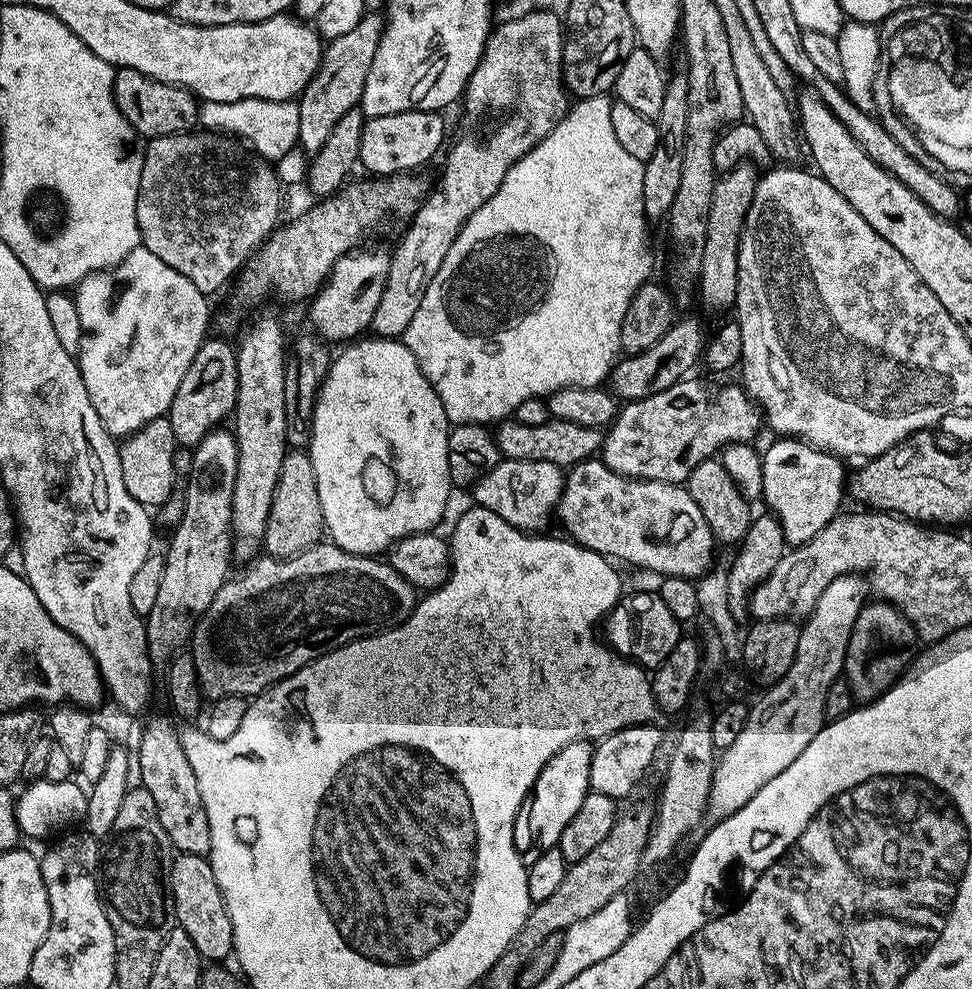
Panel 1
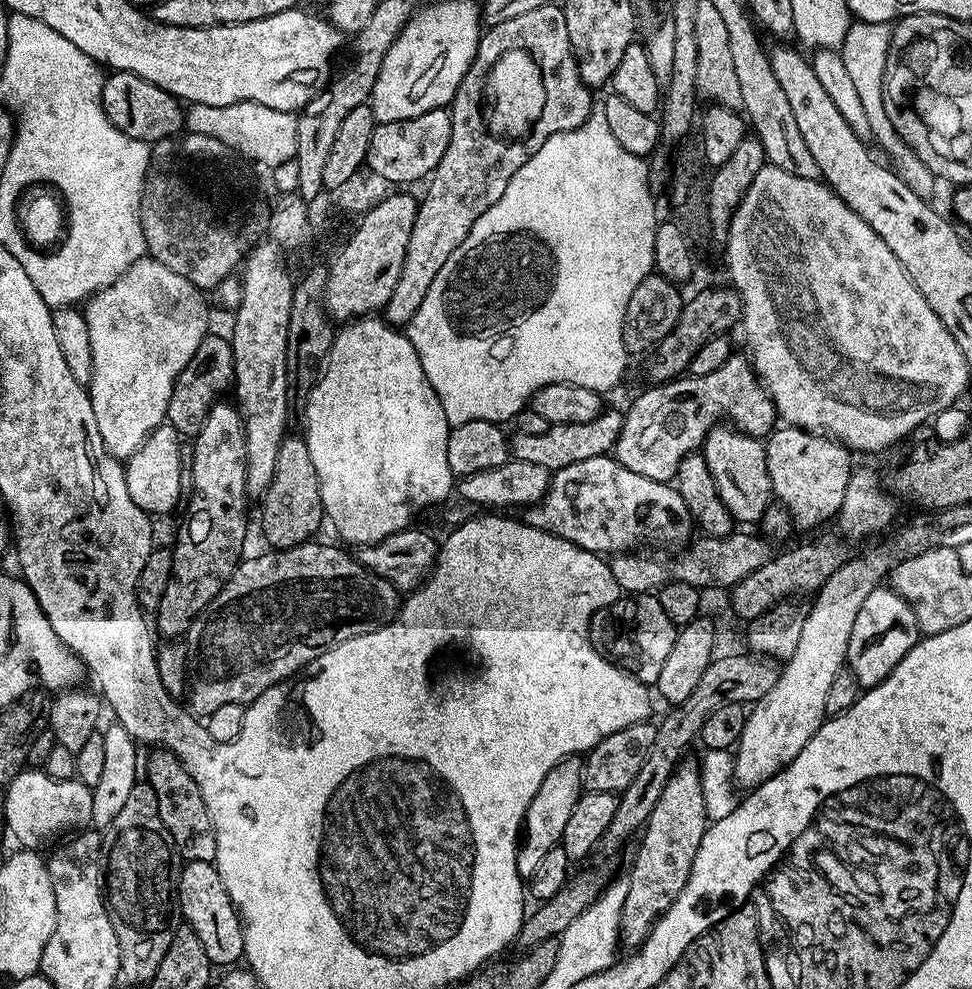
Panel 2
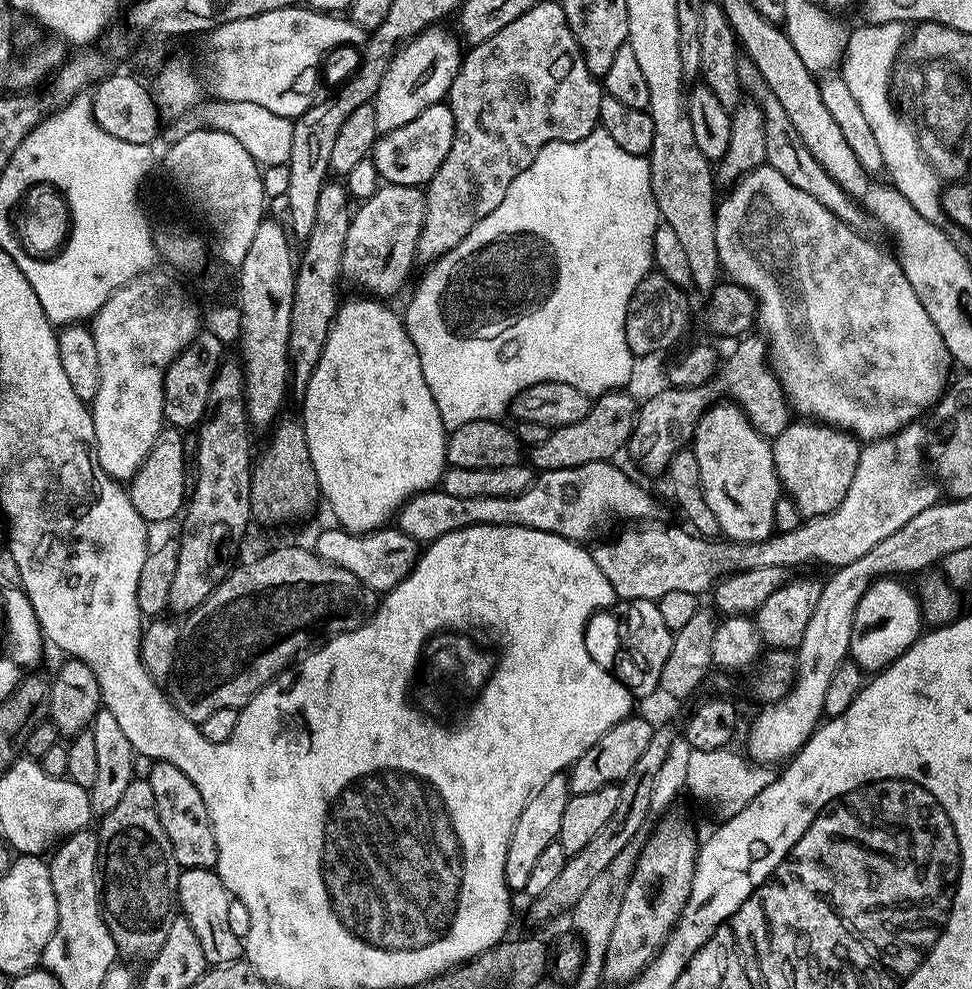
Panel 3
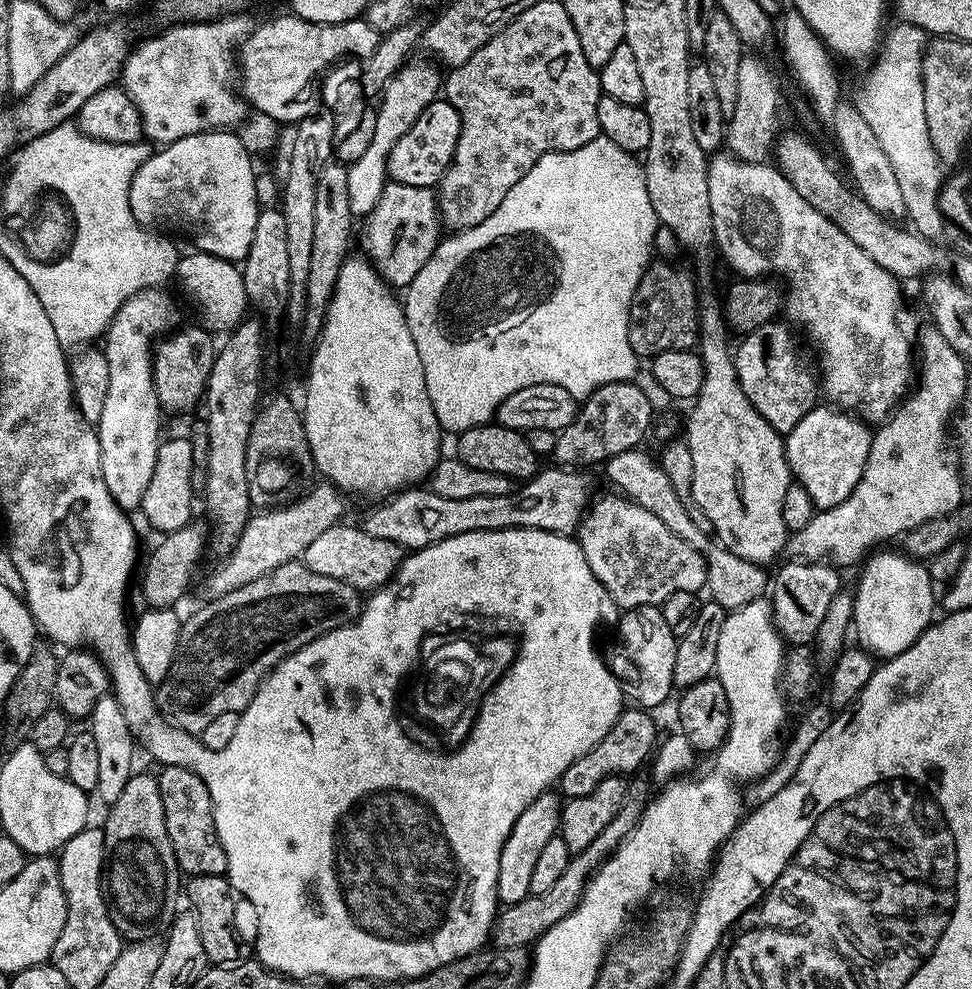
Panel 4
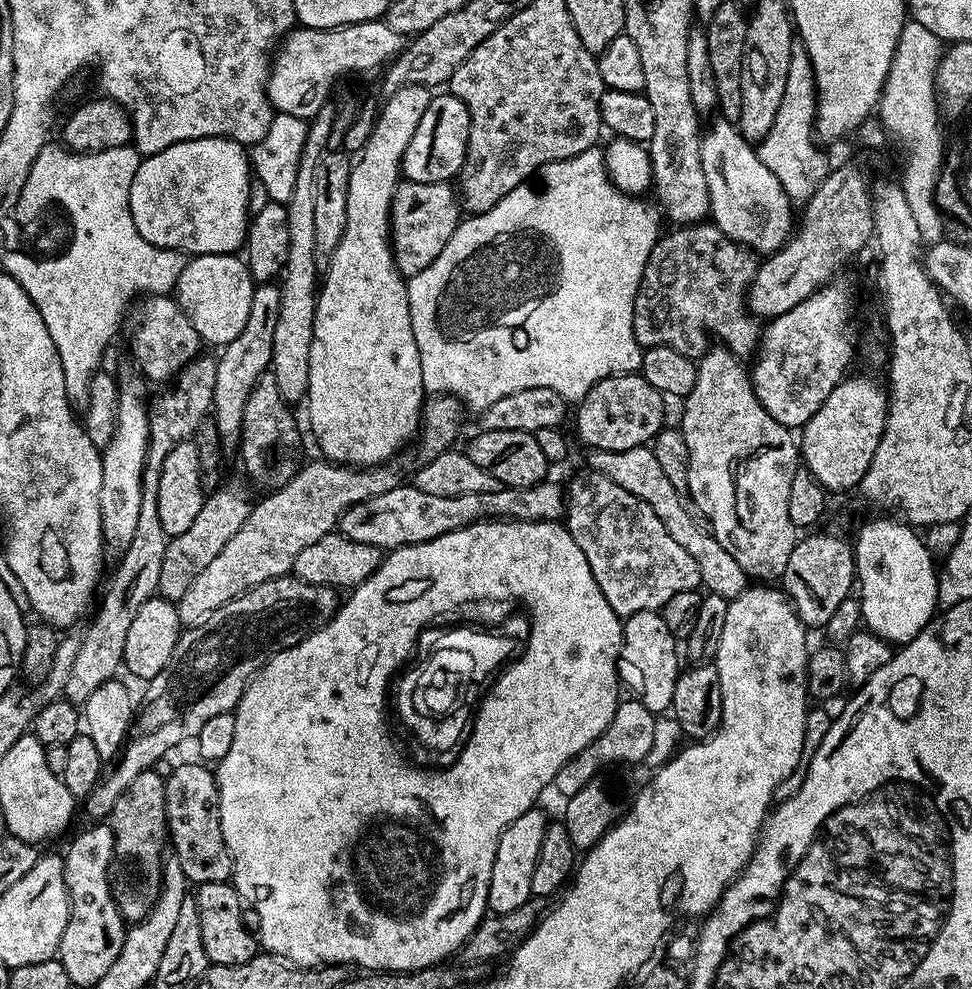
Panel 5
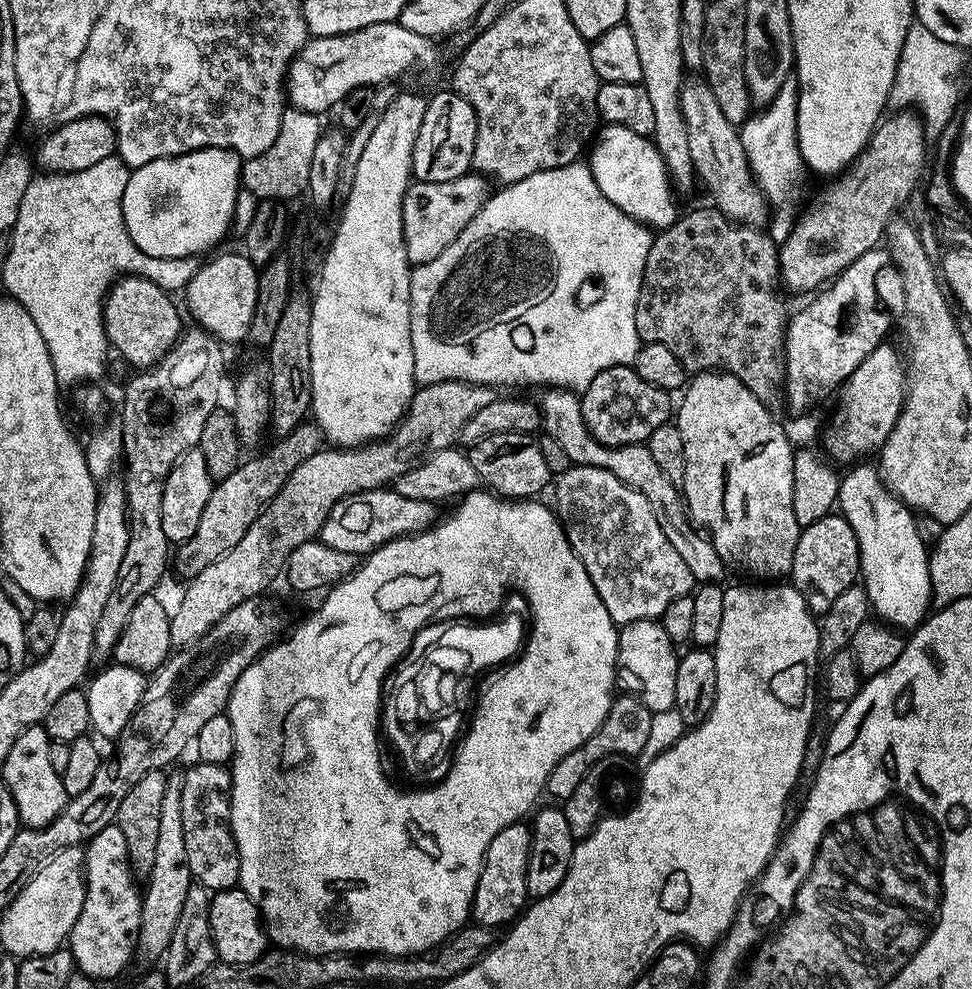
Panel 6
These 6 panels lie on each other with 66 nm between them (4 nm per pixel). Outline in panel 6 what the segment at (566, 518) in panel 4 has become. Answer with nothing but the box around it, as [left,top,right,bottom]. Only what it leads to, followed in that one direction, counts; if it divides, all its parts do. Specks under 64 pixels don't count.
[318,488,437,558]

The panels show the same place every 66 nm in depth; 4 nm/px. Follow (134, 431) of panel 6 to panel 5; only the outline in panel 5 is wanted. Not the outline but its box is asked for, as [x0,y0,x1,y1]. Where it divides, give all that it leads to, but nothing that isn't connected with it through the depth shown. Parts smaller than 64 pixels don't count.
[62,358,216,706]

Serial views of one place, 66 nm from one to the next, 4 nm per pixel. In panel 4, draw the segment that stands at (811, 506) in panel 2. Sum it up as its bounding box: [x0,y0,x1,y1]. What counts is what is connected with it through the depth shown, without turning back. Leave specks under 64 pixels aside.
[784,406,873,509]

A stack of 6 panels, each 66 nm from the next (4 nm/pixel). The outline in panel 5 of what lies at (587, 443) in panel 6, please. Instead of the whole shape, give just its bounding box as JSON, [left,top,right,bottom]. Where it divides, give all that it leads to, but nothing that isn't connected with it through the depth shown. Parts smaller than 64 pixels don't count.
[587,446,750,601]

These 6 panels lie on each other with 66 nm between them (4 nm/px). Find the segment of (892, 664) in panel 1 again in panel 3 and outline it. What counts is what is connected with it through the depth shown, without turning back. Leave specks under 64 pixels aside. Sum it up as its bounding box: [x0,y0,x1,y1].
[848,578,922,674]

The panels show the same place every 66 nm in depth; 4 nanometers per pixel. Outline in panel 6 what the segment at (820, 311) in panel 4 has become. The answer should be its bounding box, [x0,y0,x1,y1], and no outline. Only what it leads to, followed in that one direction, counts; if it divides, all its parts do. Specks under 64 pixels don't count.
[680,78,770,226]

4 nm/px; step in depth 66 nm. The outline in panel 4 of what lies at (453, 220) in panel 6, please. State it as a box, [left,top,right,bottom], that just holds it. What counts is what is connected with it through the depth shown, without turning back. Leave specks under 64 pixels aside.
[358,182,442,289]

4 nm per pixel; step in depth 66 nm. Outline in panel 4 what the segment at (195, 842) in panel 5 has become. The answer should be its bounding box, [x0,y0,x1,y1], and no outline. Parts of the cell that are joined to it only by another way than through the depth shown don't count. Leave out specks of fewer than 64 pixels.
[156,764,228,877]

